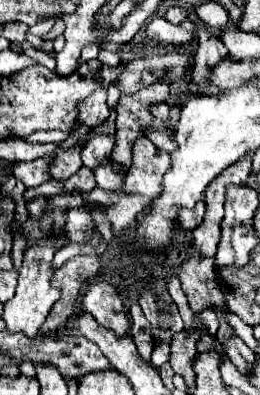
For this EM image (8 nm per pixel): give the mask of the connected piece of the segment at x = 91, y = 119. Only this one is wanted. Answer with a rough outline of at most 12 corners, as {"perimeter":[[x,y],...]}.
{"perimeter":[[105,90],[79,104],[77,118],[89,128],[109,118]]}

